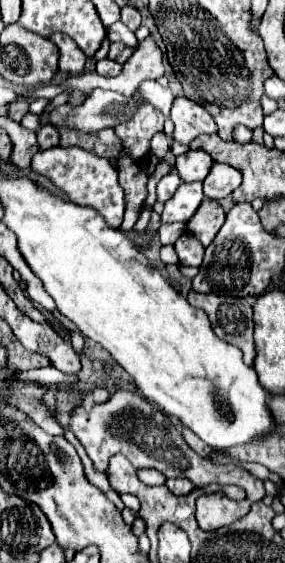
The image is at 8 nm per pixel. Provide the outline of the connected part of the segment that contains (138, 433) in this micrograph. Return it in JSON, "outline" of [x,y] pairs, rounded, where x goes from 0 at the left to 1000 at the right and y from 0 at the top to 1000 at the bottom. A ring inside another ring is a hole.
{"outline":[[[421,691],[372,716],[330,719],[323,730],[295,730],[288,723],[267,723],[246,741],[246,762],[260,766],[267,780],[295,790],[337,833],[351,837],[372,837],[379,815],[400,805],[428,805],[435,812],[456,815],[456,822],[477,833],[533,829],[568,837],[582,847],[653,847],[681,858],[681,865],[723,865],[737,858],[821,858],[849,865],[863,872],[863,886],[842,893],[807,893],[800,901],[779,901],[786,911],[695,911],[688,925],[716,943],[758,943],[772,936],[821,929],[828,922],[856,918],[877,908],[884,893],[912,890],[933,879],[919,854],[884,840],[828,826],[758,826],[737,815],[702,812],[681,798],[660,794],[660,787],[639,776],[639,766],[625,766],[604,744],[582,741],[568,730],[554,730],[533,716],[519,716],[484,698]]]}

